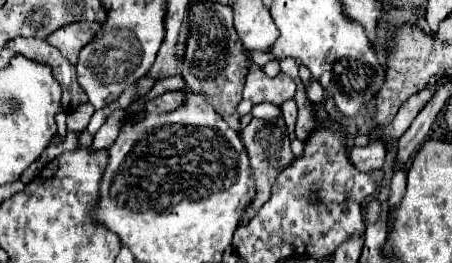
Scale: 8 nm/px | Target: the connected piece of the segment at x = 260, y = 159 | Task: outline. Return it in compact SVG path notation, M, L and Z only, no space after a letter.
M251 120L249 126L243 128L241 138L247 148L249 164L251 164L253 180L255 180L255 200L251 200L251 204L247 206L247 212L243 212L241 222L239 222L239 224L247 224L247 220L251 220L251 216L255 216L255 212L269 200L275 178L279 176L279 172L283 172L283 168L287 168L287 164L291 164L291 160L295 160L295 156L291 152L291 140L287 136L287 128L283 120L275 120L275 122Z

